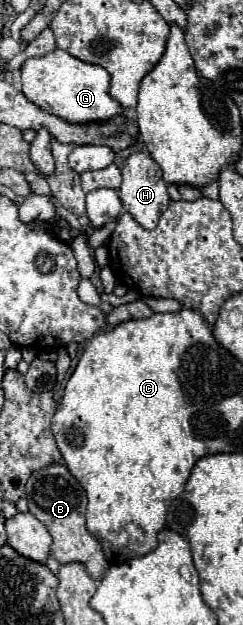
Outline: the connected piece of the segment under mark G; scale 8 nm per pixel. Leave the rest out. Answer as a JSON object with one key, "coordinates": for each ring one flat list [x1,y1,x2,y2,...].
{"coordinates":[[55,50,41,58,29,58,21,66,21,80,23,80,23,94,37,104,41,110,63,118,65,122,73,124,87,124,87,122,105,122,113,116,123,116,123,106,109,96,111,74,99,66,89,64,79,58,73,58,65,50]]}

